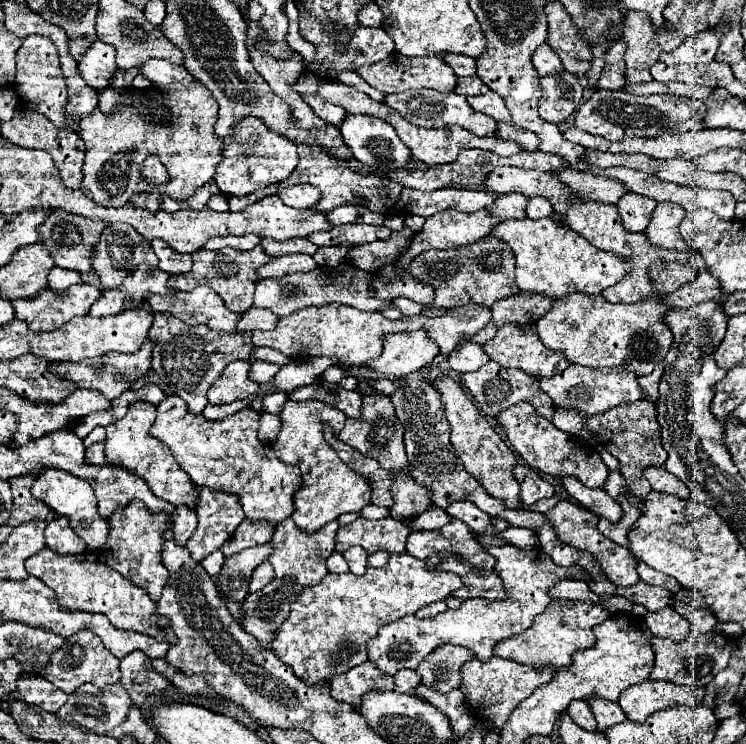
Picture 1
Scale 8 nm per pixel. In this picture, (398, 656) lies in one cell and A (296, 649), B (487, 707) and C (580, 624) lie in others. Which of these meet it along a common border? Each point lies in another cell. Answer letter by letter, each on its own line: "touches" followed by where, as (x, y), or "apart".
A: touches (379, 628)
B: touches (483, 660)
C: touches (523, 630)

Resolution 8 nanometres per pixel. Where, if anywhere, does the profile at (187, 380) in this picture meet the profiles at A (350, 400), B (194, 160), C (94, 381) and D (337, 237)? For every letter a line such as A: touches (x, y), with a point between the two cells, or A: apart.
A: apart
B: apart
C: touches (151, 351)
D: apart

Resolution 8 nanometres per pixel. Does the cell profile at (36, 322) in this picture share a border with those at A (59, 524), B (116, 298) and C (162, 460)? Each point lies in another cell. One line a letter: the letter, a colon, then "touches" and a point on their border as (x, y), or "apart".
A: apart
B: touches (94, 302)
C: apart

